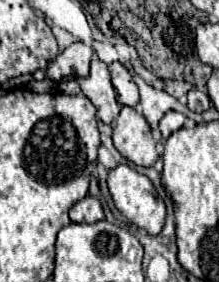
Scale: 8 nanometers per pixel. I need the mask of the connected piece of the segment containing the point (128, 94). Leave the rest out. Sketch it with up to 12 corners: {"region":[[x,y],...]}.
{"region":[[121,62],[109,66],[117,102],[135,106],[137,84]]}

